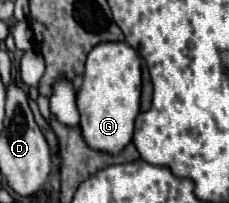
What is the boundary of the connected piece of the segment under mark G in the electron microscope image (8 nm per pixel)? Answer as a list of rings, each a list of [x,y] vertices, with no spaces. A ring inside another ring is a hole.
[[[101,43],[89,51],[83,85],[77,93],[81,133],[85,143],[99,153],[117,155],[133,139],[133,123],[139,113],[141,61],[135,49],[125,43]]]

